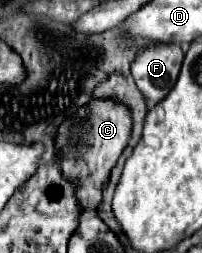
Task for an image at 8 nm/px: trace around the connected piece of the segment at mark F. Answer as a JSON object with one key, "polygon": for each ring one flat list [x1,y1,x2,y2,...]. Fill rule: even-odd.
{"polygon":[[177,44,167,48,141,48,131,64,131,74,145,100,161,102,177,82,183,62,183,50]]}

